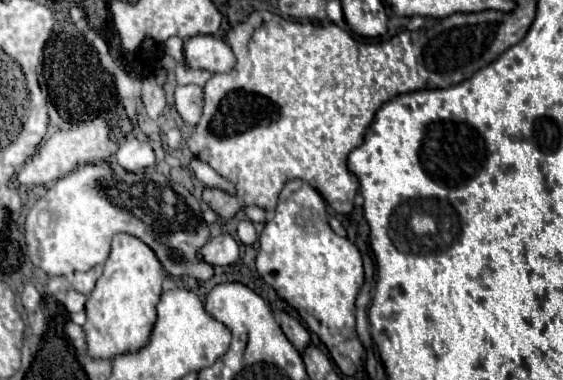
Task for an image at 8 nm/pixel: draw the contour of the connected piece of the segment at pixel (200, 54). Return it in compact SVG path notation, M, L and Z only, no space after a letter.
M192 36L184 44L184 60L190 68L204 68L210 72L226 72L234 68L234 54L230 46L216 36Z

